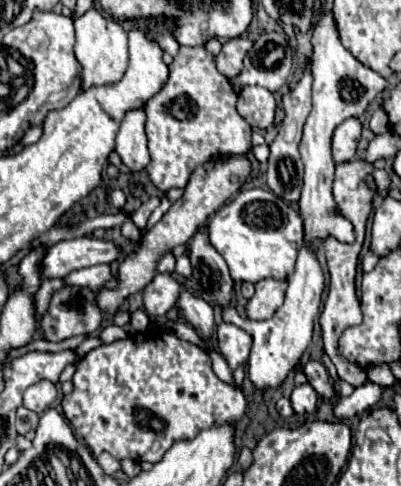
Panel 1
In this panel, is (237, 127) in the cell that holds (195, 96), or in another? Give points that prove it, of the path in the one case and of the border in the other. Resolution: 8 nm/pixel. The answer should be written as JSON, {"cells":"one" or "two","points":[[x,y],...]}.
{"cells":"one","points":[[234,119]]}

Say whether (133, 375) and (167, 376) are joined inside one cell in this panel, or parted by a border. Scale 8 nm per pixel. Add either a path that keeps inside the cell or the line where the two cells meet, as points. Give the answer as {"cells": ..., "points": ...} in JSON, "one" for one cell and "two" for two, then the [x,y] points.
{"cells":"one","points":[[149,345]]}

